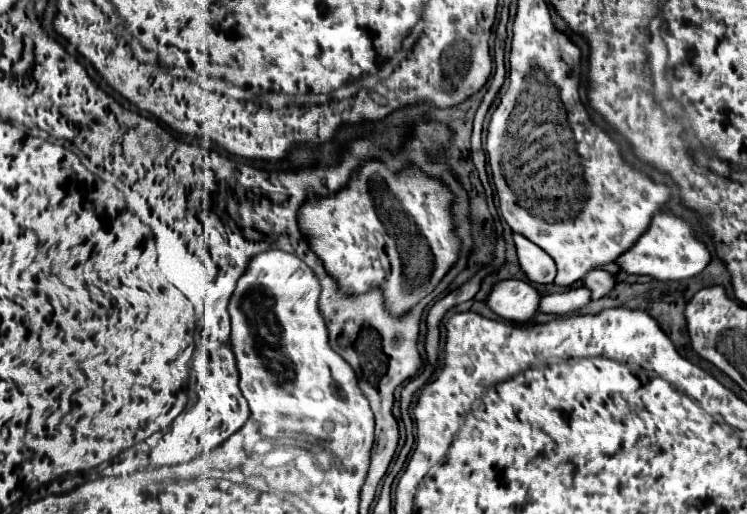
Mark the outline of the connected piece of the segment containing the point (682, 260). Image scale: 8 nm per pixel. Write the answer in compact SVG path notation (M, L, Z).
M658 213L656 219L652 219L648 231L640 237L640 241L628 253L624 253L624 257L618 257L616 263L628 273L650 275L660 281L682 281L700 275L710 265L710 261L712 253L696 237L688 219Z

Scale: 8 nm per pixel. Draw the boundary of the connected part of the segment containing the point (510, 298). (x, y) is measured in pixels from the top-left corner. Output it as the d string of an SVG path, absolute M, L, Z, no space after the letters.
M500 281L494 285L488 307L502 319L514 323L530 323L540 311L542 295L528 281Z

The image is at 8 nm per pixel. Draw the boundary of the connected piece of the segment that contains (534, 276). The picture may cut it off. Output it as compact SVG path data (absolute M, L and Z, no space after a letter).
M518 233L514 235L514 241L518 249L520 267L528 275L528 279L534 283L542 283L542 285L554 283L556 263L552 261L552 257L546 251L542 251L538 245L528 241L526 237L520 237Z

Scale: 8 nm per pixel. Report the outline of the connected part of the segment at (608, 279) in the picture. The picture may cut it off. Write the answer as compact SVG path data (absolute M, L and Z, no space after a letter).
M594 269L592 273L588 273L588 277L584 279L584 287L592 289L592 297L594 299L602 299L606 297L614 287L616 287L616 279L612 273L602 271L602 269Z

